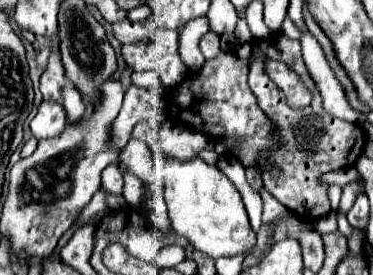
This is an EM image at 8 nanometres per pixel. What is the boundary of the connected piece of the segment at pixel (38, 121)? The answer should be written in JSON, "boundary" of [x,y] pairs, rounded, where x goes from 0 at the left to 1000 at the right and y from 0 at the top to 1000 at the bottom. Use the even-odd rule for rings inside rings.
{"boundary":[[[113,367],[97,425],[80,447],[80,469],[97,505],[123,505],[161,491],[177,462],[177,404],[150,367]]]}

